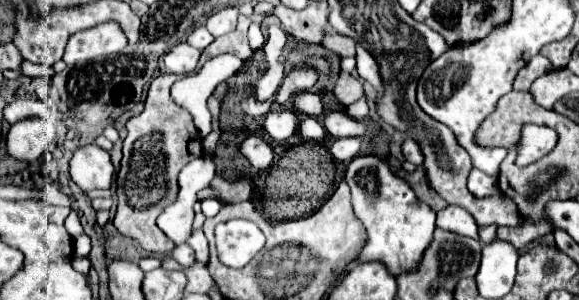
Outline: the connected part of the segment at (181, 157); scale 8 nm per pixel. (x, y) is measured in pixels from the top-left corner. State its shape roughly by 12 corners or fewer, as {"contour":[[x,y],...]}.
{"contour":[[153,79],[127,123],[113,225],[147,253],[179,171],[203,155],[191,115]]}

